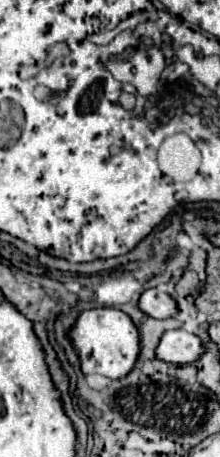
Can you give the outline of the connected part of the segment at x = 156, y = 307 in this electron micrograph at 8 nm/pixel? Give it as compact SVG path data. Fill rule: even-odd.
M156 287L144 291L144 295L140 297L140 309L156 319L170 319L180 313L176 301L168 295L168 291Z

